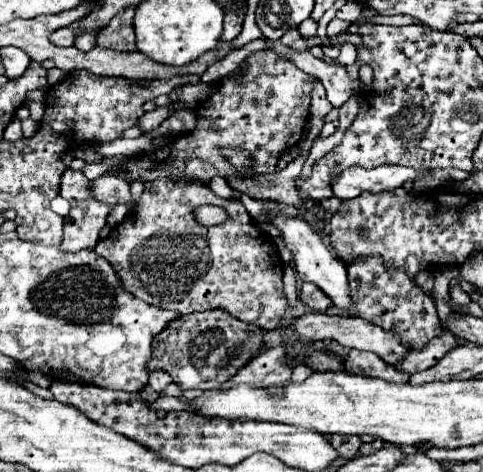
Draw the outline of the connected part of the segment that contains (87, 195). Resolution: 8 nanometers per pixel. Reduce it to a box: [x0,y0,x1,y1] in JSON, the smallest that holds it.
[60,169,112,253]

